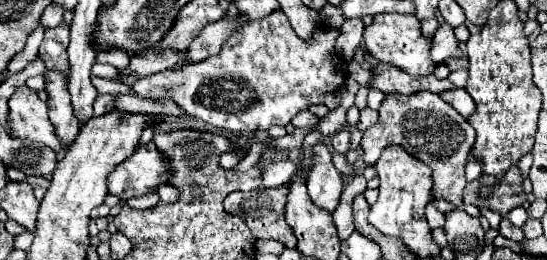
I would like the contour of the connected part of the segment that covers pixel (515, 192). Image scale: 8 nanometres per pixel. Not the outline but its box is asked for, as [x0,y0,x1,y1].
[475,165,527,217]

